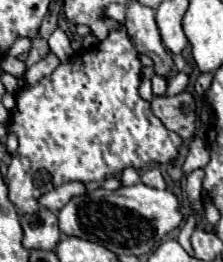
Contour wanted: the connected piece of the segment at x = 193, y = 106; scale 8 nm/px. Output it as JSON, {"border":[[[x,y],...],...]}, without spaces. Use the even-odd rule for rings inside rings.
{"border":[[[178,93],[174,97],[154,97],[150,101],[150,107],[166,129],[178,133],[182,139],[192,139],[194,123],[198,117],[198,103],[190,93]]]}

